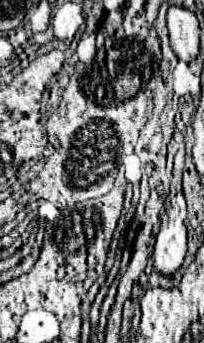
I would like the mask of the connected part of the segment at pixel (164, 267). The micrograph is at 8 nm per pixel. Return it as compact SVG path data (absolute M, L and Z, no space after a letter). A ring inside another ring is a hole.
M177 193L161 219L161 229L157 233L152 253L154 270L161 275L173 275L183 265L187 253L185 219L187 219L185 199L183 193Z

